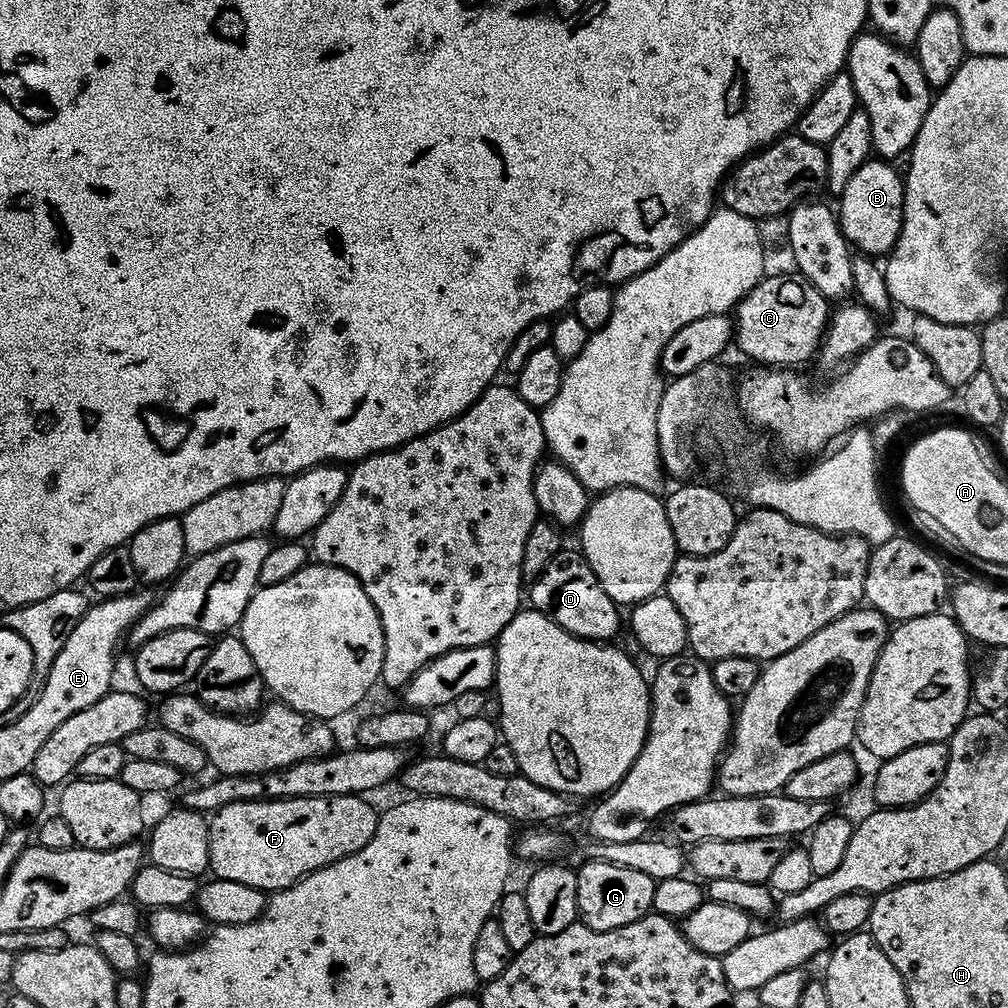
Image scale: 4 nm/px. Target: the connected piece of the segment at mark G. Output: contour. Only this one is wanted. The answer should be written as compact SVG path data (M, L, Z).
M605 860L583 861L581 868L575 869L578 878L578 920L590 926L590 930L605 932L618 930L630 922L649 915L654 902L656 881L642 870L630 870L630 866L618 866Z

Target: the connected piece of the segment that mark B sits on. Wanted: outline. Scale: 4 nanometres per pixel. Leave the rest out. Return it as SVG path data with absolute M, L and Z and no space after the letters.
M869 158L858 170L854 170L854 178L846 182L844 191L839 193L840 208L838 219L841 234L857 253L873 258L884 258L896 246L900 236L900 227L904 225L904 182L901 173L896 173L891 163L879 158Z

